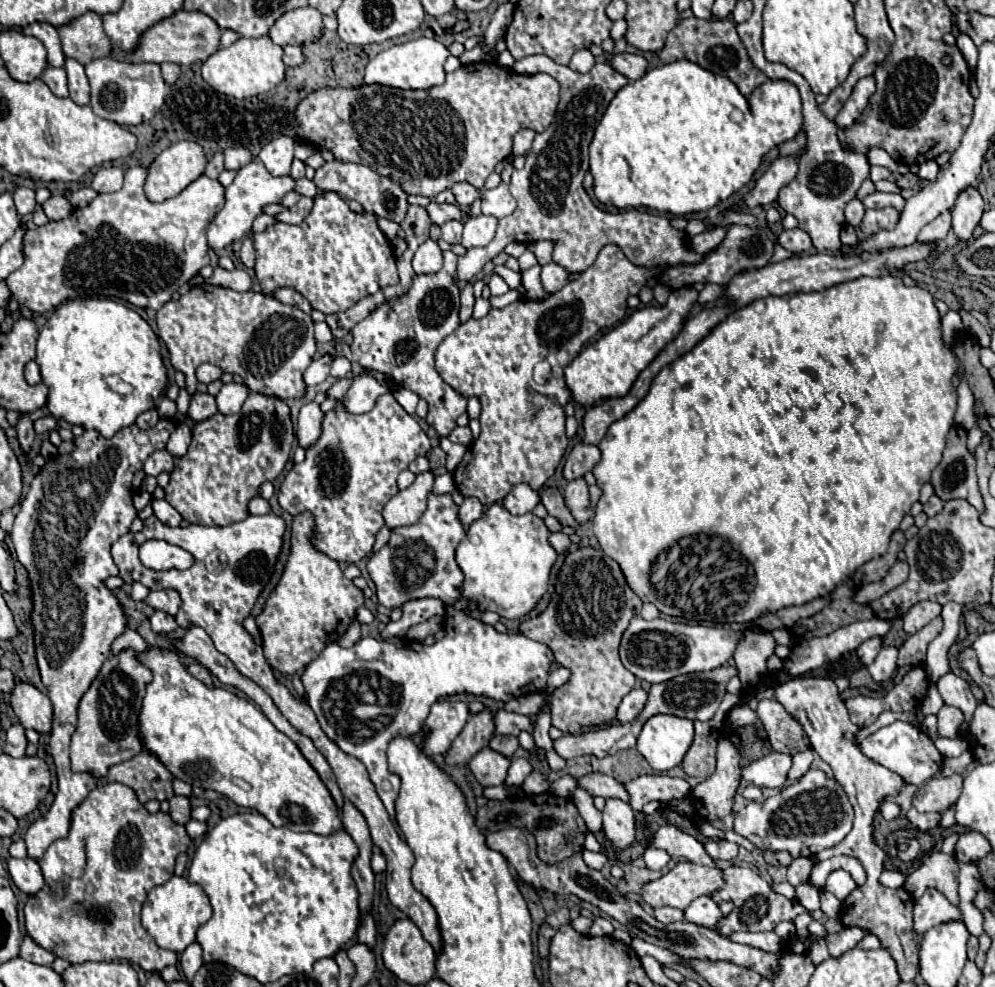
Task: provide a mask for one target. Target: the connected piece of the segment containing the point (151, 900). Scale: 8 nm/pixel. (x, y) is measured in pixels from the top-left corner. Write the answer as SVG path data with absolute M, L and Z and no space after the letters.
M172 877L164 885L154 887L148 893L146 905L142 907L142 925L156 939L162 949L170 949L182 953L194 939L200 925L204 925L212 917L212 905L208 895L200 889L200 885L190 883L184 877Z

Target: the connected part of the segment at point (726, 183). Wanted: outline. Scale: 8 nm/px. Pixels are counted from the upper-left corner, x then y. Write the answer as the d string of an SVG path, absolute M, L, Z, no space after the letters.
M676 61L670 65L660 65L656 69L650 69L644 77L640 77L638 81L630 81L628 85L624 85L616 97L610 101L600 125L594 131L594 139L590 145L590 173L594 177L594 195L598 197L600 203L604 205L612 205L618 209L626 209L626 207L648 207L648 209L656 209L656 211L664 211L664 213L672 213L672 215L688 215L688 213L696 213L696 211L706 211L710 207L714 207L716 203L728 199L732 193L736 193L740 187L744 187L754 171L760 167L762 157L772 148L794 139L804 125L804 117L802 117L802 99L800 93L796 89L794 83L784 81L784 79L774 79L774 81L766 81L760 87L756 87L750 97L746 97L738 91L738 87L724 75L714 75L706 69L702 69L700 65L692 63L692 61Z

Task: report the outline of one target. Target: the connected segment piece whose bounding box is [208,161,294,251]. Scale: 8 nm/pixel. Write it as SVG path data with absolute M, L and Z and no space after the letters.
M250 161L246 167L242 167L232 185L226 187L226 205L224 209L214 217L214 221L208 227L208 245L210 249L224 249L232 245L234 241L246 237L252 229L252 221L262 213L262 209L268 203L276 203L282 199L288 191L294 189L294 179L292 177L272 177L260 161Z

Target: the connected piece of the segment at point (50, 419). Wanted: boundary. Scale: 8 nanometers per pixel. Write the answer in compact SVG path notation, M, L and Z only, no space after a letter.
M54 415L45 416L34 423L35 432L38 435L52 431L52 429L56 429L56 427L58 427L58 419L56 419Z

